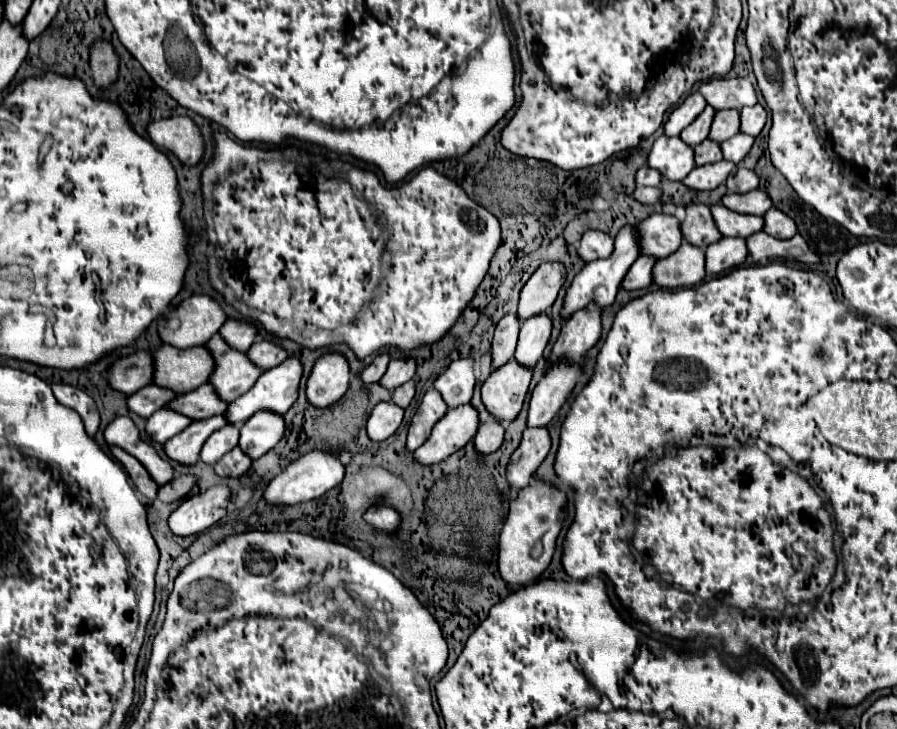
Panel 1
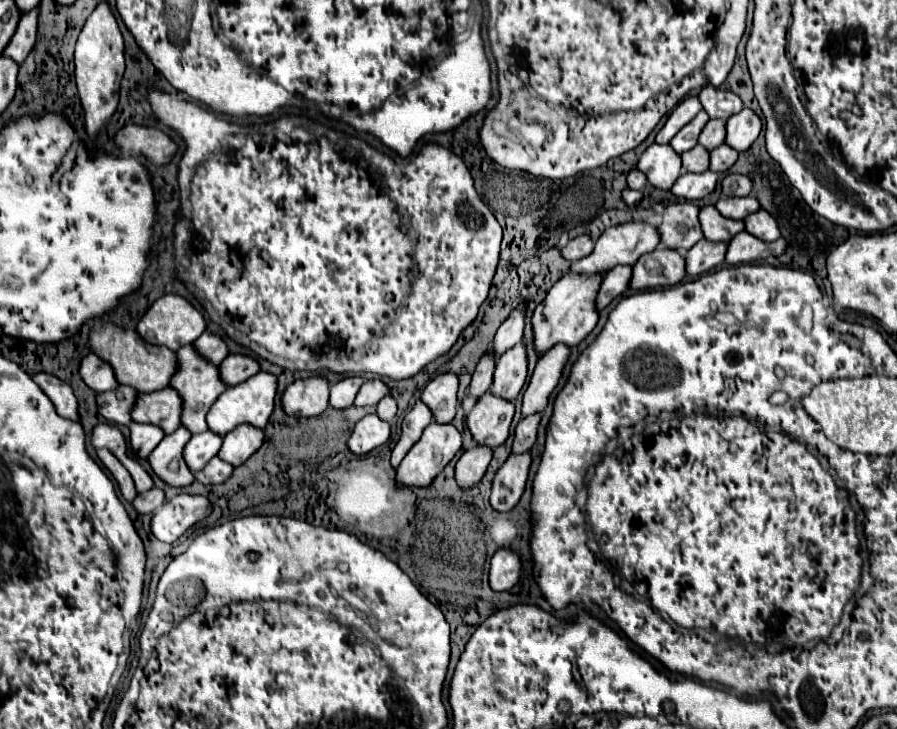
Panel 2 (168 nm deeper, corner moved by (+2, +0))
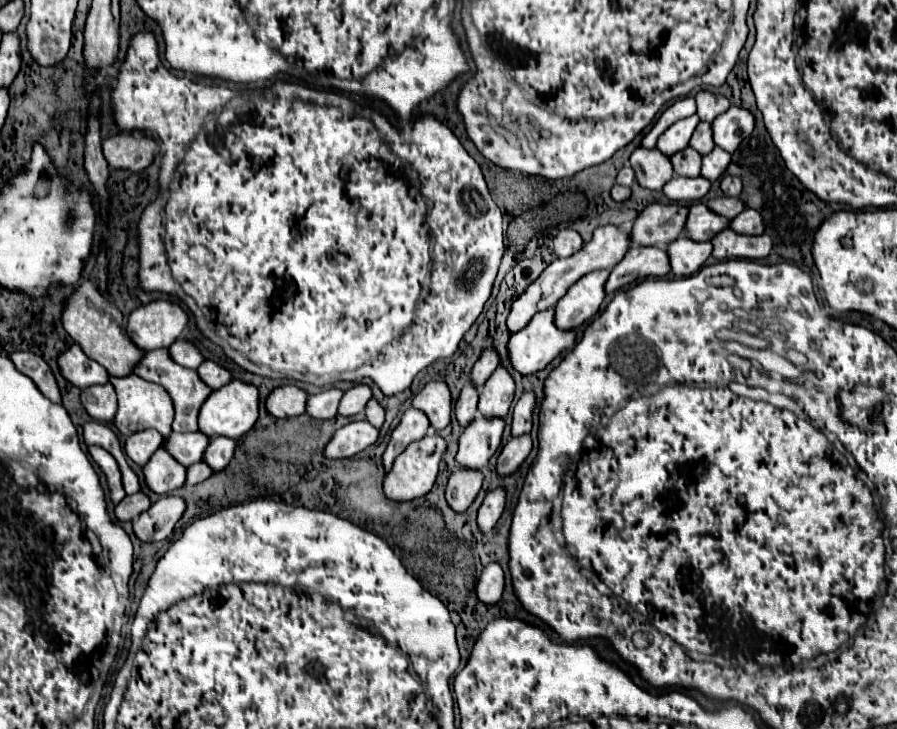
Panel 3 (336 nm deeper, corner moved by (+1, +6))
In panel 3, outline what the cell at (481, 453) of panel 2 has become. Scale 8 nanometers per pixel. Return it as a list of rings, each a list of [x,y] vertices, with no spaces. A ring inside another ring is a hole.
[[[458,466],[456,472],[448,480],[446,502],[456,514],[462,514],[470,508],[476,494],[480,492],[480,488],[482,488],[482,472],[460,470],[460,466]]]

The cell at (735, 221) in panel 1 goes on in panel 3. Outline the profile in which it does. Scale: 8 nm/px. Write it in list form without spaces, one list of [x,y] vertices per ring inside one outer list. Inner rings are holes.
[[[696,202],[688,208],[688,218],[684,224],[684,234],[694,242],[708,242],[718,230],[728,228],[726,218],[718,218],[702,202]]]

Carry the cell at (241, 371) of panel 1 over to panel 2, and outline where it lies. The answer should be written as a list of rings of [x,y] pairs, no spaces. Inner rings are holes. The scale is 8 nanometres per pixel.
[[[193,344],[183,346],[181,350],[177,350],[177,358],[181,360],[181,372],[177,372],[177,376],[173,378],[173,388],[179,390],[181,398],[185,400],[185,408],[183,408],[183,416],[181,416],[181,424],[189,426],[189,430],[193,434],[197,432],[205,432],[207,426],[205,424],[205,416],[209,412],[209,408],[215,404],[215,400],[225,392],[227,384],[221,380],[219,374],[219,366],[205,360],[197,348],[193,348]]]

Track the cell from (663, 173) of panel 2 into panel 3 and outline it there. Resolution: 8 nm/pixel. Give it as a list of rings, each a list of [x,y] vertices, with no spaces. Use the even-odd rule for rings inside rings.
[[[636,148],[630,156],[630,166],[636,174],[636,182],[648,190],[662,190],[662,186],[674,176],[670,158],[660,150]]]

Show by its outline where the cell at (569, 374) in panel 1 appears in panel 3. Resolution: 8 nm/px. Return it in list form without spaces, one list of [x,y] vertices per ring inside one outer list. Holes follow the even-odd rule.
[[[524,434],[522,438],[512,438],[500,452],[498,462],[496,462],[496,472],[500,476],[510,476],[518,470],[518,466],[528,458],[532,450],[532,440],[528,434]]]

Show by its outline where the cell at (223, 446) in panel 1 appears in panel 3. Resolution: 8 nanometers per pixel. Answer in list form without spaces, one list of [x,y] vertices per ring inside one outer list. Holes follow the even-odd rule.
[[[172,432],[170,436],[164,438],[162,448],[182,466],[192,466],[202,460],[202,454],[210,440],[202,432],[192,432],[192,434],[178,434]]]

